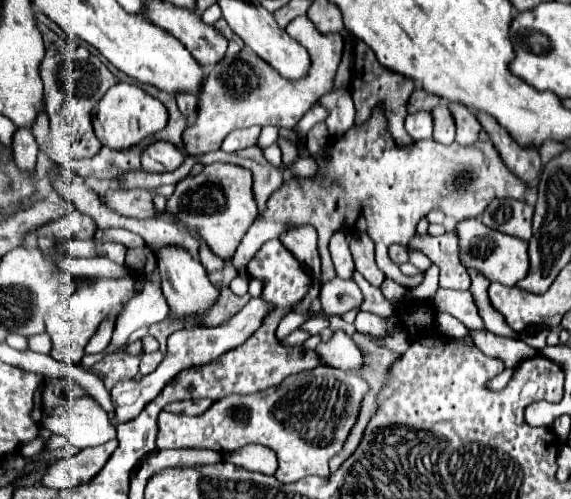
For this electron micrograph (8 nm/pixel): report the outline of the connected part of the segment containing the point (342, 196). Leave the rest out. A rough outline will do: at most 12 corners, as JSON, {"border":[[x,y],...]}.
{"border":[[384,106],[288,178],[232,262],[294,226],[368,234],[378,268],[434,208],[480,216],[528,186],[494,144],[396,146]]}

